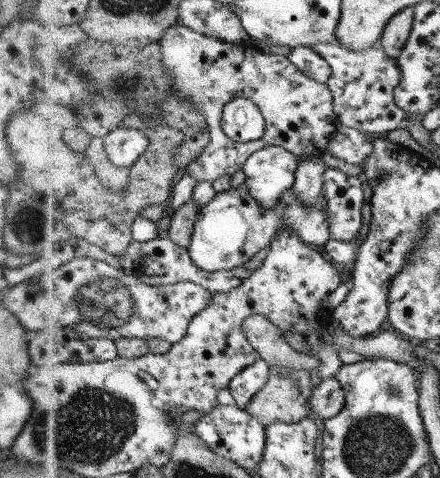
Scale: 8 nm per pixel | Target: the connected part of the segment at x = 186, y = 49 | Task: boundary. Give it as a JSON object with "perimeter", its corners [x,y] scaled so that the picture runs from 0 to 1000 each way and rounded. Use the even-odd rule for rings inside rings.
{"perimeter":[[[411,50],[377,65],[366,86],[373,132],[382,140],[386,184],[395,203],[427,203],[473,245],[482,299],[418,358],[450,379],[486,383],[500,370],[536,366],[557,354],[564,333],[602,308],[625,303],[657,312],[682,337],[725,328],[745,316],[745,295],[766,276],[755,232],[755,188],[743,176],[695,161],[668,128],[632,113],[605,113],[582,96],[536,94],[464,73]],[[561,203],[595,226],[607,253],[595,291],[543,297],[520,287],[507,266],[511,228],[536,205]]]}

